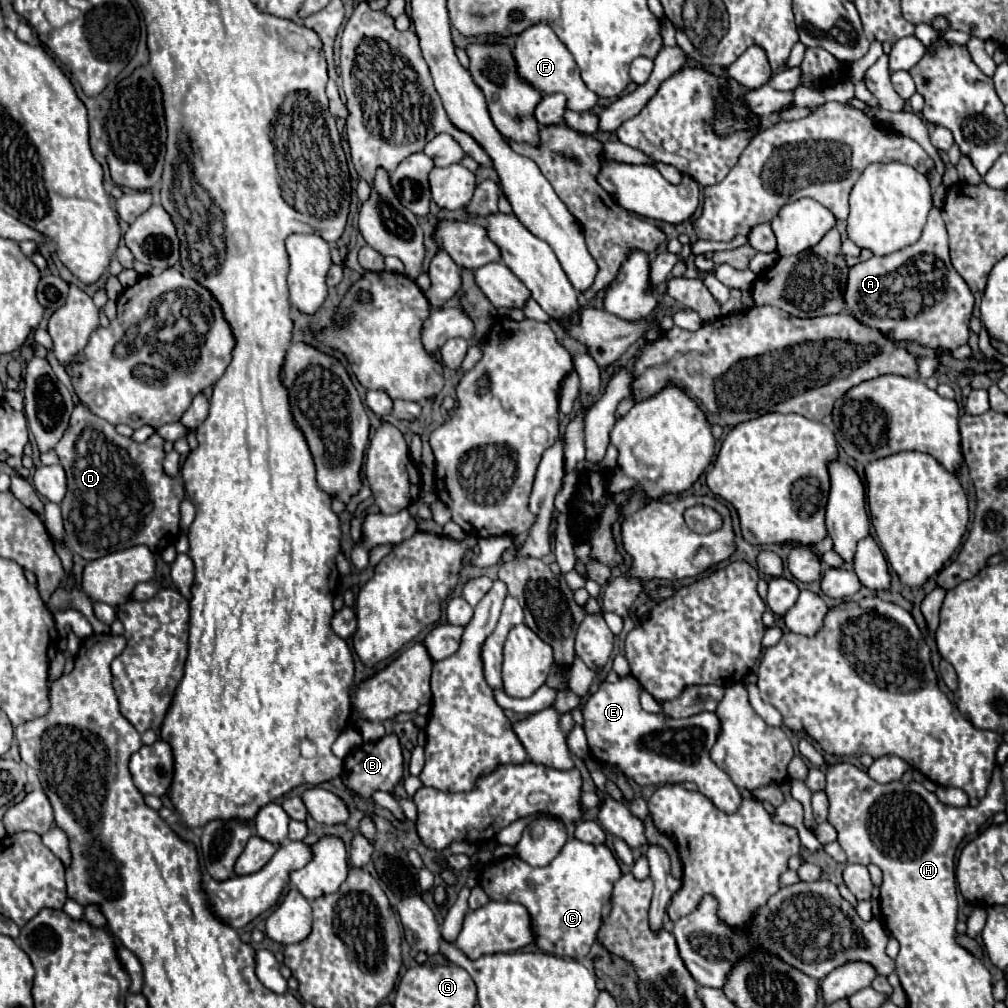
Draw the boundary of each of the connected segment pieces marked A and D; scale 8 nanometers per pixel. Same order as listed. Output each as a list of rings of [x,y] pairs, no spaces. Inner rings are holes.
[[[931,207],[921,239],[885,257],[871,257],[849,269],[845,313],[881,331],[897,345],[919,343],[951,351],[969,339],[973,295],[949,259],[947,229],[937,207]],[[903,267],[903,269],[901,269]]]
[[[83,401],[73,405],[71,421],[63,439],[55,447],[61,465],[67,473],[67,495],[61,501],[67,547],[71,553],[81,555],[85,561],[105,557],[109,553],[133,547],[147,545],[155,555],[171,545],[179,535],[179,505],[185,499],[183,485],[163,471],[163,437],[153,433],[145,443],[135,443],[131,437],[123,437],[115,431],[115,425],[91,415]]]

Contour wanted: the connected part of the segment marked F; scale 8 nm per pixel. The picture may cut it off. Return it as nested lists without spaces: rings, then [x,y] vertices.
[[[533,25],[525,29],[513,49],[513,57],[517,63],[517,73],[521,79],[525,79],[529,85],[533,85],[541,93],[563,93],[567,97],[567,109],[571,111],[589,111],[597,103],[597,95],[587,89],[579,75],[579,67],[573,59],[573,55],[567,51],[567,47],[557,39],[555,31],[549,25]]]

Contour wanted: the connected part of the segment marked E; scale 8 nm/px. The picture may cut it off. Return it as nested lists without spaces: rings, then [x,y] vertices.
[[[633,675],[619,677],[615,683],[601,681],[599,689],[589,697],[583,709],[583,729],[591,753],[603,763],[617,765],[629,779],[641,785],[693,781],[715,807],[733,813],[741,803],[741,791],[709,755],[715,737],[719,735],[719,717],[715,713],[699,713],[687,719],[671,719],[663,713],[653,715],[643,711],[639,703],[641,691],[643,689]]]

